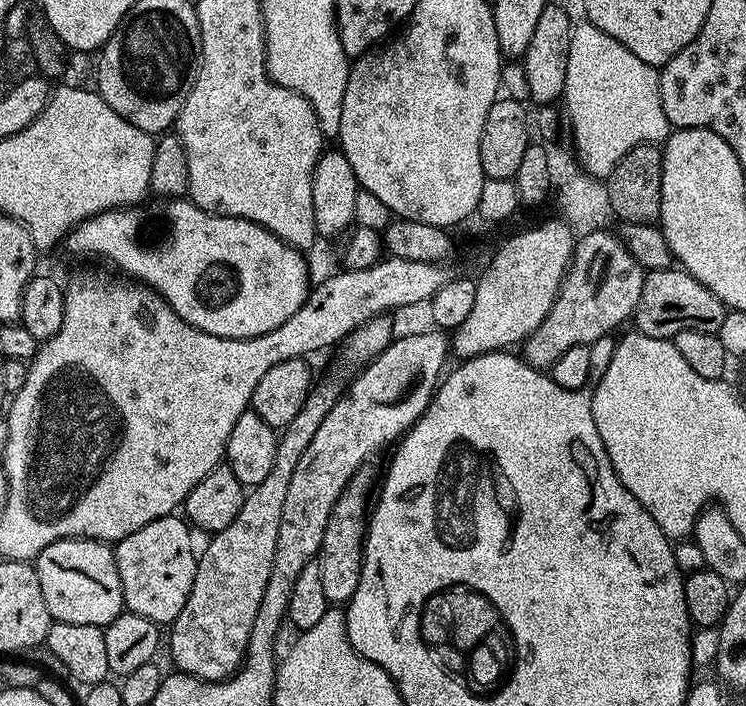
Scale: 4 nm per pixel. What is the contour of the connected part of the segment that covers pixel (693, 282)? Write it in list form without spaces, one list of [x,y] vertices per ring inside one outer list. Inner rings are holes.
[[[673,266],[657,272],[648,272],[642,282],[642,298],[638,298],[638,306],[634,313],[635,331],[646,334],[650,338],[663,340],[675,338],[682,330],[702,330],[717,333],[722,326],[726,309],[702,282],[698,282],[691,274]]]

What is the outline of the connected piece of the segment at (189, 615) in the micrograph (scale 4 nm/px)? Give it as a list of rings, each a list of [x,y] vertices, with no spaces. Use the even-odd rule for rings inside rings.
[[[332,376],[325,384],[313,383],[308,392],[302,410],[279,433],[276,449],[274,450],[274,470],[262,478],[262,482],[251,485],[247,489],[242,510],[234,517],[234,522],[226,526],[226,530],[215,533],[212,540],[205,546],[204,552],[199,553],[196,561],[194,582],[190,586],[190,598],[186,598],[186,606],[182,606],[182,614],[172,621],[170,631],[166,636],[166,648],[172,651],[175,667],[187,676],[198,678],[201,682],[223,682],[230,676],[236,675],[244,662],[248,644],[252,641],[254,622],[258,614],[258,605],[262,603],[262,594],[266,594],[266,582],[270,582],[270,566],[274,566],[274,546],[278,546],[278,526],[282,523],[282,505],[286,503],[286,493],[290,487],[290,477],[294,475],[294,466],[298,466],[298,458],[302,458],[302,450],[310,446],[310,438],[322,426],[322,418],[334,410],[346,391],[345,381]]]

